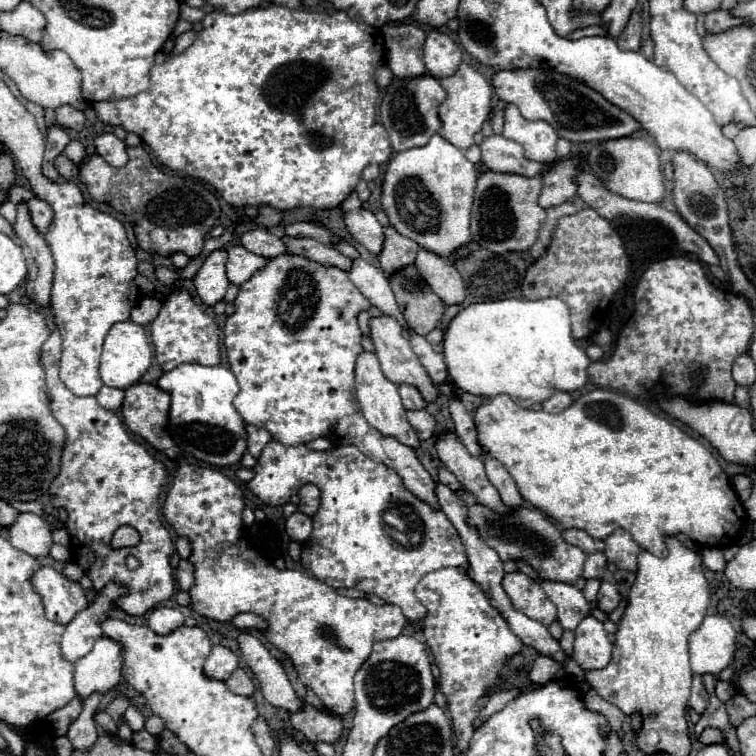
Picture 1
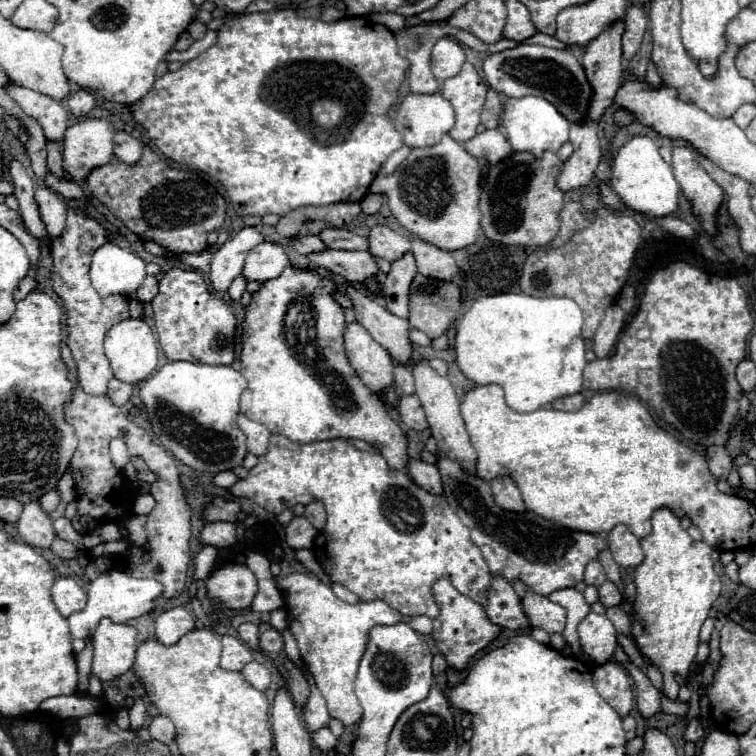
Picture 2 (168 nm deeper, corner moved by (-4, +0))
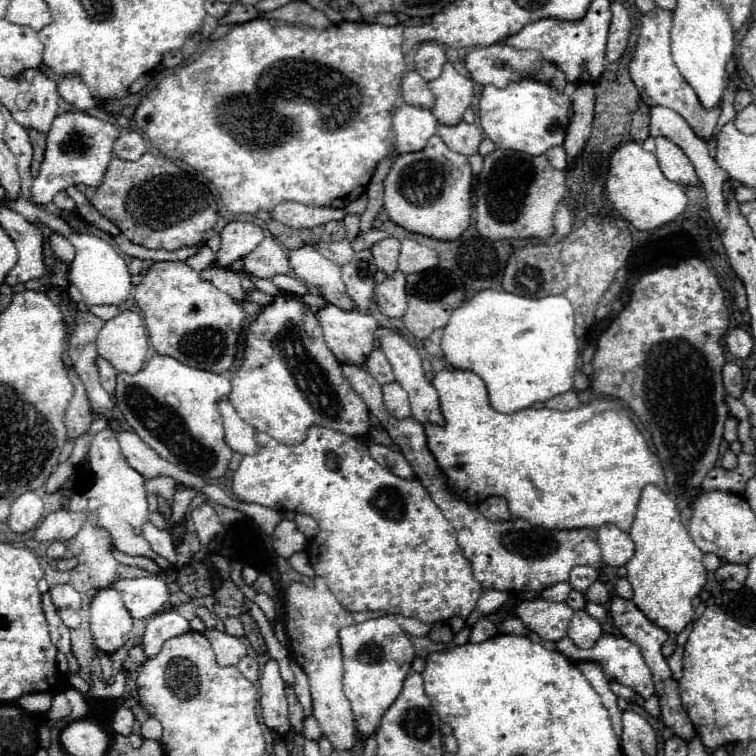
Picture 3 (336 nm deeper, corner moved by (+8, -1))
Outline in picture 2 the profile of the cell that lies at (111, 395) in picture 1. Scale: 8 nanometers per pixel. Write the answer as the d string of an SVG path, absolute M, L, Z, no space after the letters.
M116 378L110 380L110 386L108 386L108 398L112 400L112 404L124 406L124 404L128 404L130 396L132 396L132 384L120 382L120 380L116 380Z

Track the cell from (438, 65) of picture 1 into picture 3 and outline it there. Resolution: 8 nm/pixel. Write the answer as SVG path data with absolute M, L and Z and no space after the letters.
M422 43L414 55L414 67L426 81L440 77L446 61L448 59L444 55L444 49L438 43Z

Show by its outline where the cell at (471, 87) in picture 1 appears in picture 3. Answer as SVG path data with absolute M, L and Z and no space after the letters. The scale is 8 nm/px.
M446 63L442 75L438 79L430 81L428 87L436 97L436 103L432 107L432 113L436 113L436 119L444 125L460 123L462 115L470 107L474 91L476 91L472 79L460 75L452 67L452 63Z

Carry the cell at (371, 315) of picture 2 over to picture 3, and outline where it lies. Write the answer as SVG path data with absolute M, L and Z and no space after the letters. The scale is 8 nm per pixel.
M304 243L302 247L292 249L288 259L290 259L290 267L296 273L296 277L302 279L306 285L314 285L328 303L338 305L342 309L354 307L352 299L348 297L344 289L340 267L328 261L314 245Z

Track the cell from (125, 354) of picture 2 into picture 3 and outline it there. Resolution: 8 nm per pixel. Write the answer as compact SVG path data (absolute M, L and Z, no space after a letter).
M130 309L120 311L104 323L96 347L98 355L108 359L118 371L138 373L148 353L148 335L142 317Z

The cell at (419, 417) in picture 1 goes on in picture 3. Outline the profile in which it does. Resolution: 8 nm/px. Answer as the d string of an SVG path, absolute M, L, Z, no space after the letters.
M396 381L382 385L382 395L384 395L384 405L392 417L396 417L396 419L410 417L408 393L404 393L404 389Z

